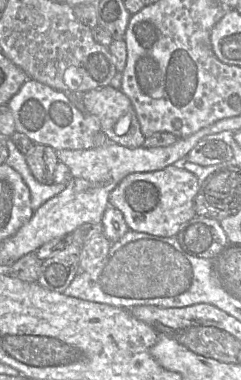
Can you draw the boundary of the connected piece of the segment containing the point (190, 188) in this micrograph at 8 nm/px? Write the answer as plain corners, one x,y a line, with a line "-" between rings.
183,163
172,164
158,171
127,175
111,191
109,203
121,211
129,229
155,236
176,237
182,225
197,215
194,202
199,189
198,178
183,168

